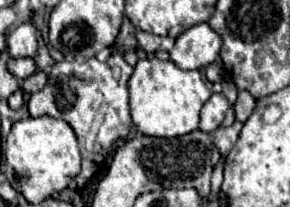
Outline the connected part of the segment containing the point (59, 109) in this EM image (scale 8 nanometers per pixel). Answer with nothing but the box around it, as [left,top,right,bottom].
[28,54,132,188]

